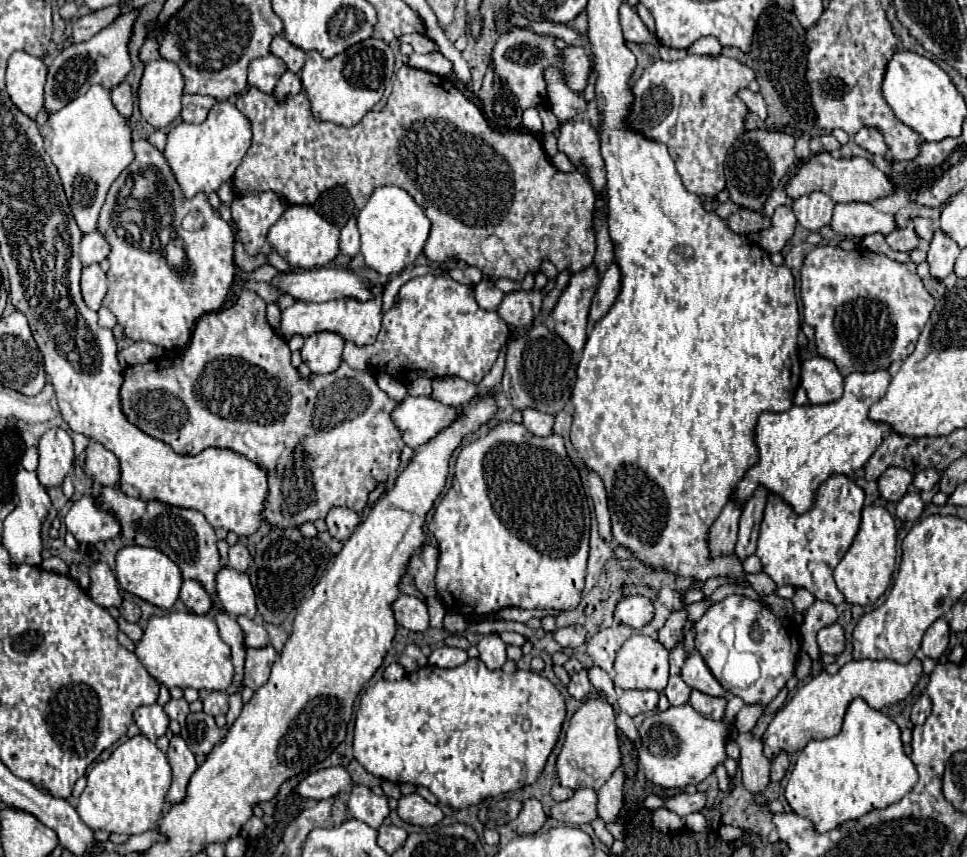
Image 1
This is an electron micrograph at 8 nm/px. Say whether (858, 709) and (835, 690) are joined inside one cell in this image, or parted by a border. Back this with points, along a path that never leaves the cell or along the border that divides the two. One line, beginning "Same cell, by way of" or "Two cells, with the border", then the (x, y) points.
Two cells, with the border (797, 753), (803, 750), (811, 740), (826, 740), (827, 738), (837, 736), (841, 731), (845, 712), (851, 700), (861, 697), (871, 708), (883, 709)

